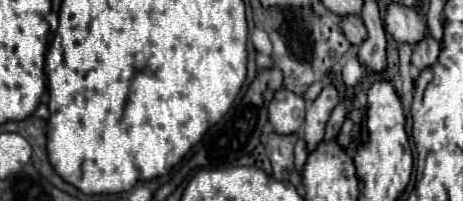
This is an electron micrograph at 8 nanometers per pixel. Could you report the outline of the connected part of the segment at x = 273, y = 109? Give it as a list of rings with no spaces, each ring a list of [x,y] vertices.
[[[280,89],[268,107],[268,119],[276,133],[298,133],[298,129],[304,125],[304,117],[304,99],[296,97],[288,89]]]

